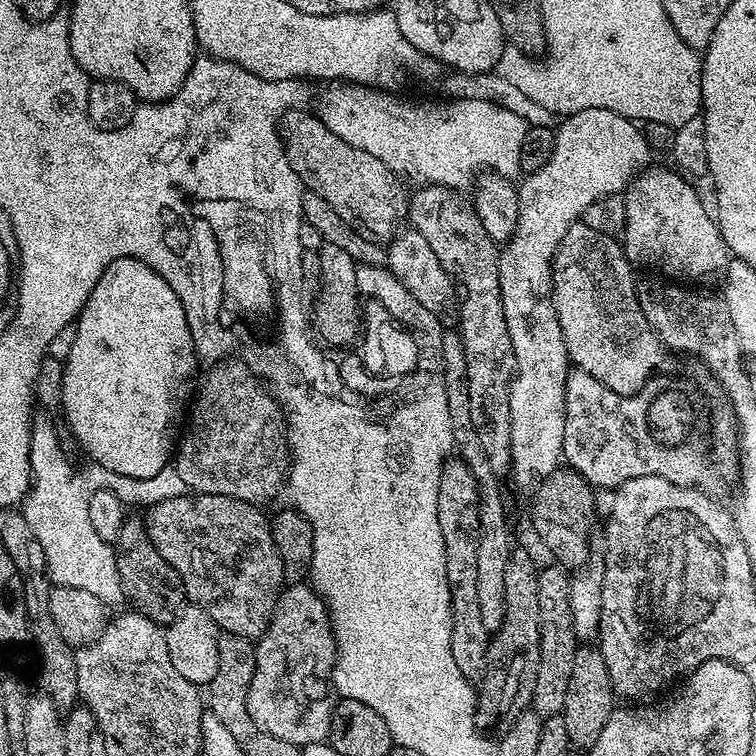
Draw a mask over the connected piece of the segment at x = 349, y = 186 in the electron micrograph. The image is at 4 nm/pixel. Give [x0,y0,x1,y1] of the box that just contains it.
[280,110,409,246]

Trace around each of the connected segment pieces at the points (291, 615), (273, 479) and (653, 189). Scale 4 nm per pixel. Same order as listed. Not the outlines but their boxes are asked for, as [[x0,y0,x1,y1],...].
[[246,582,336,746],[174,358,290,505],[622,167,730,282]]

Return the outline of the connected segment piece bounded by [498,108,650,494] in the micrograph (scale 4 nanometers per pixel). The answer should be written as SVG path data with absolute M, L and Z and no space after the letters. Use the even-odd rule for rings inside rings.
M578 110L572 116L563 117L555 133L554 154L550 154L550 162L546 162L546 166L537 172L527 173L524 181L519 181L518 224L514 226L512 237L498 252L502 314L506 314L506 330L510 330L510 342L514 346L516 359L516 375L512 377L510 386L510 480L525 494L531 493L548 475L557 471L564 450L564 403L570 361L552 305L552 260L556 257L556 248L566 230L570 230L570 226L583 217L590 202L623 193L634 173L643 169L650 157L643 131L622 114L614 114L614 110Z

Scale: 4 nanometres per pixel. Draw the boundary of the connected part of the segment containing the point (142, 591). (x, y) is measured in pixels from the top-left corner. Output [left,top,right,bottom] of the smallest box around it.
[114,519,186,626]

